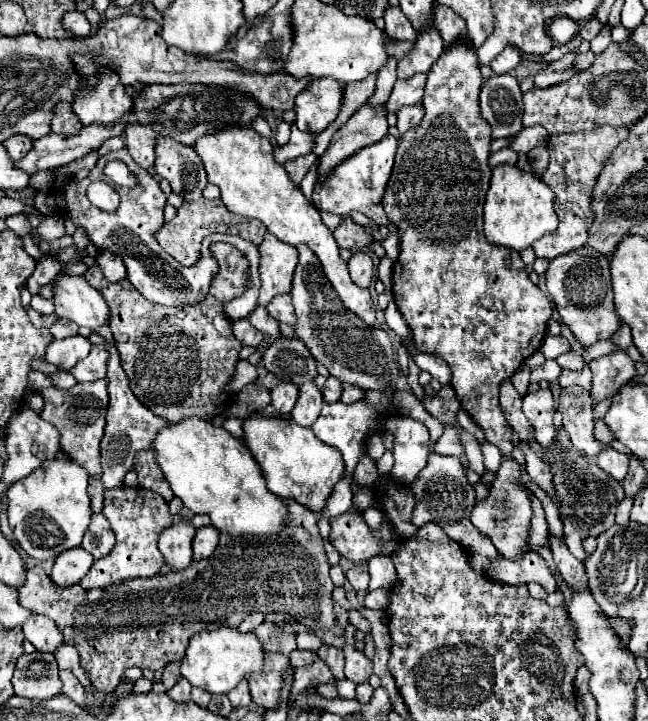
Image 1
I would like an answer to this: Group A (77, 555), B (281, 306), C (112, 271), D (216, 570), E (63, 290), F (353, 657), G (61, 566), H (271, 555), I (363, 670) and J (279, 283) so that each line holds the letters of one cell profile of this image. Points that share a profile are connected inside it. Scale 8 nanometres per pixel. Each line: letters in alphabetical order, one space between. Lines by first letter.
A G
B
C
D H
E
F I
J

